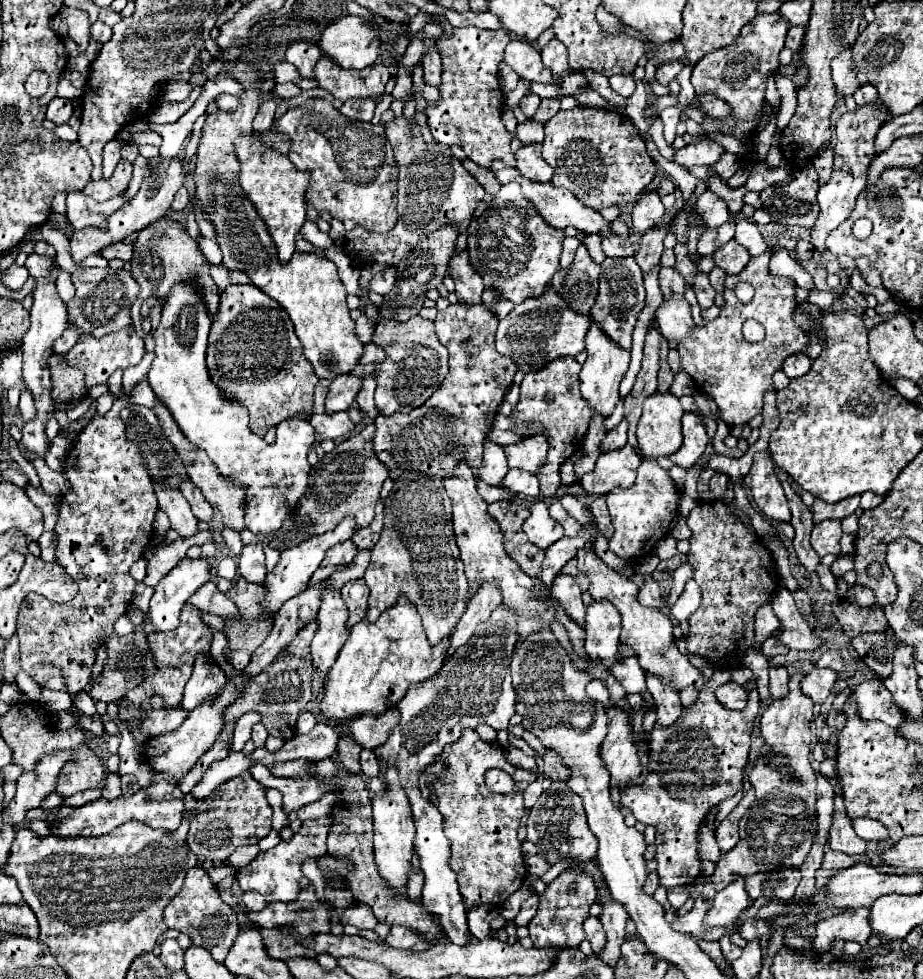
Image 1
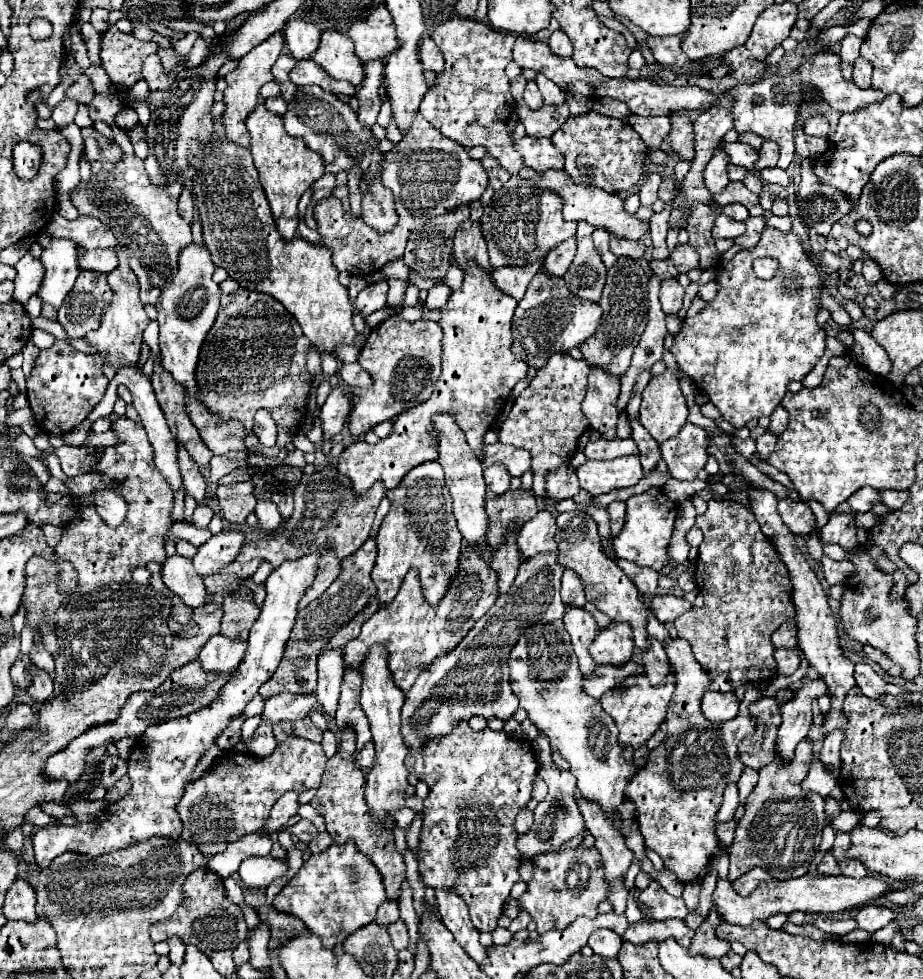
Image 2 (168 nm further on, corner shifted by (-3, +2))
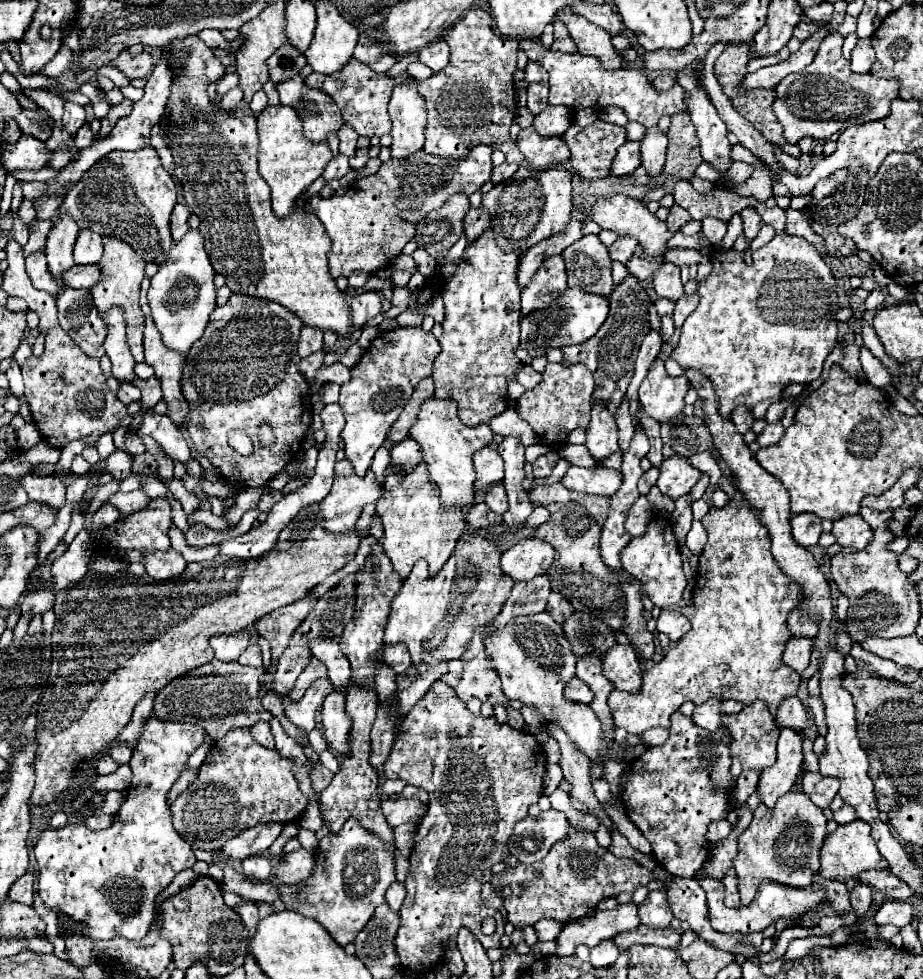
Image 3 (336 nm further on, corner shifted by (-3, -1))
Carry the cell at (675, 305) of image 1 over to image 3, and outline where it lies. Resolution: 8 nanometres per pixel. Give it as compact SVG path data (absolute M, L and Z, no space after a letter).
M664 263L658 273L654 273L654 291L658 297L678 301L684 295L680 281L680 269L672 263Z

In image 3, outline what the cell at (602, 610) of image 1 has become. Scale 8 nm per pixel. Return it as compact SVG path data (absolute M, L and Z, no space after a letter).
M616 643L608 653L602 657L602 675L612 681L616 689L622 691L636 691L640 689L640 661L632 645Z

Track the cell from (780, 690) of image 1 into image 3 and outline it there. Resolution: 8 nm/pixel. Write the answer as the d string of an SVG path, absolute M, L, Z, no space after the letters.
M790 639L786 643L784 663L796 673L802 673L810 663L810 651L812 651L810 639Z

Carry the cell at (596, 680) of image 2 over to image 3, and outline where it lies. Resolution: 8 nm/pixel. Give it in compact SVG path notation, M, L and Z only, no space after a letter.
M574 677L572 681L568 681L568 689L564 693L566 693L566 697L570 701L580 701L580 703L590 703L592 697L594 697L592 691L590 691L590 687L584 681L580 681L578 677Z

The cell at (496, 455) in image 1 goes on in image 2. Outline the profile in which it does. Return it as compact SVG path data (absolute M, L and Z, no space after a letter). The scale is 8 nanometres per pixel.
M494 464L494 466L488 466L484 470L484 480L486 480L486 486L490 488L490 492L494 492L496 496L504 494L508 488L510 488L510 476L508 476L508 470L500 464Z

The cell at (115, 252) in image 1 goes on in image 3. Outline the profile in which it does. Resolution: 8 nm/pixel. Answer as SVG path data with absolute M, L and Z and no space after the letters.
M74 265L64 273L66 287L90 289L100 279L100 265Z

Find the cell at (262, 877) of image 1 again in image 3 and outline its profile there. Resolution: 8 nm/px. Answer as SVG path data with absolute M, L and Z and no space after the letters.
M252 855L252 857L246 857L242 861L242 869L244 869L244 875L252 881L268 881L270 875L272 875L272 865L266 857L262 855Z

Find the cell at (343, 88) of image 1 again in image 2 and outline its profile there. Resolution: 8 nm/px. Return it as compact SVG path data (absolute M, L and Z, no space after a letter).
M338 30L322 32L320 46L316 48L316 54L312 54L312 60L334 80L348 80L354 86L364 80L362 62L354 54L354 42Z

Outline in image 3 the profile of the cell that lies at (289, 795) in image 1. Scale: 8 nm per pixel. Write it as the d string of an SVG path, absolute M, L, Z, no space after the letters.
M260 823L252 829L244 829L240 835L226 841L222 847L222 855L232 859L246 859L252 855L264 853L282 833L284 823Z

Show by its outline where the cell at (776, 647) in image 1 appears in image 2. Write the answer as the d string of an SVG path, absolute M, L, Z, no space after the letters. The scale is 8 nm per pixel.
M784 622L784 626L780 626L774 634L772 634L772 644L774 648L796 648L798 640L796 640L796 622Z

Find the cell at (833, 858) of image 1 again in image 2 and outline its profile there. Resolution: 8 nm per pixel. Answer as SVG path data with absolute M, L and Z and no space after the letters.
M826 854L826 856L824 856L820 862L818 862L816 872L818 872L818 874L838 876L838 874L840 874L840 866L838 866L838 862L834 860L834 856L832 856L832 854Z

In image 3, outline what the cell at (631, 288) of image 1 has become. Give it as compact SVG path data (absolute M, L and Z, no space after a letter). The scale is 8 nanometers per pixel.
M626 275L622 283L614 287L608 301L610 301L610 313L604 325L598 329L598 333L588 341L580 345L570 345L568 349L562 349L562 351L564 351L564 365L584 363L594 373L596 391L592 401L602 399L608 405L610 413L614 415L616 405L620 405L620 399L624 397L628 383L634 375L634 361L640 349L640 341L650 331L650 323L648 323L650 295L648 295L648 289L634 275Z

